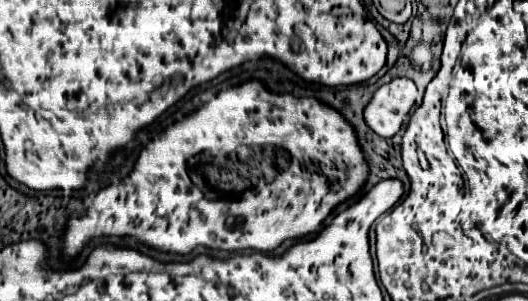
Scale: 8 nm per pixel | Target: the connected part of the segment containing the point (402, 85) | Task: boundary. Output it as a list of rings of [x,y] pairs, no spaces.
[[[393,78],[389,84],[379,86],[377,92],[373,94],[371,102],[365,108],[365,122],[373,128],[375,134],[379,134],[383,138],[393,138],[399,132],[399,128],[403,126],[403,122],[405,122],[411,106],[415,104],[415,100],[417,100],[417,88],[415,88],[413,80]]]

